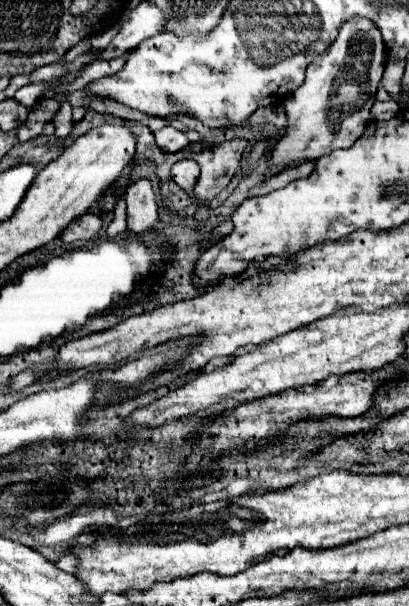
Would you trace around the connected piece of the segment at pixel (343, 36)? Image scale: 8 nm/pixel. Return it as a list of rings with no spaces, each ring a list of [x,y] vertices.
[[[357,16],[355,20],[343,22],[343,26],[339,28],[337,40],[325,52],[315,56],[315,60],[309,64],[305,82],[289,98],[285,98],[283,106],[289,116],[289,124],[285,134],[279,138],[277,146],[273,148],[271,162],[277,166],[291,164],[291,162],[301,164],[305,160],[321,158],[337,148],[349,148],[351,144],[355,144],[355,140],[363,134],[367,122],[371,120],[369,110],[375,102],[375,94],[377,94],[379,80],[383,76],[383,70],[385,70],[385,44],[379,28],[375,28],[375,22],[361,16]]]

